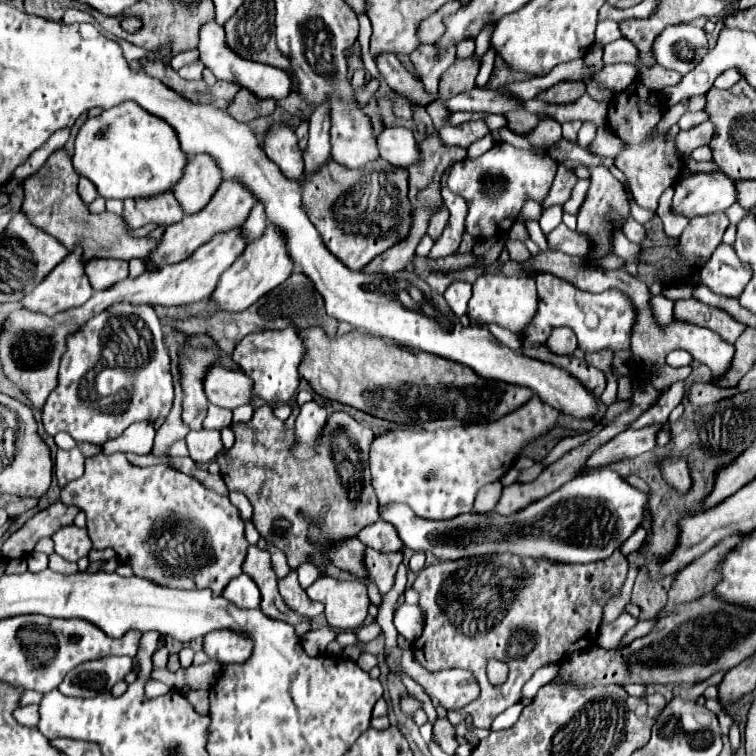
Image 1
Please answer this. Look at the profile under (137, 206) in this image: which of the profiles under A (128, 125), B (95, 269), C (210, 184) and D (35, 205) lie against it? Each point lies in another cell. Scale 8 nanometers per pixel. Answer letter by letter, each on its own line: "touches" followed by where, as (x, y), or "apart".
A: touches (147, 196)
B: apart
C: touches (177, 201)
D: touches (125, 221)

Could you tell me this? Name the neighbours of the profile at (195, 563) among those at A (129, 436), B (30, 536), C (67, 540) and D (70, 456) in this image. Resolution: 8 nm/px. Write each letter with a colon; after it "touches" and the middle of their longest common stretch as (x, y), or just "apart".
A: touches (115, 452)
B: touches (70, 505)
C: touches (89, 537)
D: touches (77, 477)

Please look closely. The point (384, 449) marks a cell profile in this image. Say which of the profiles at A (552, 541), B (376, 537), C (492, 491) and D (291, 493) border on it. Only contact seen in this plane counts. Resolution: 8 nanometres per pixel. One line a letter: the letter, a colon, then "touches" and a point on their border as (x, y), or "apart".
A: touches (419, 515)
B: apart
C: touches (479, 489)
D: touches (370, 472)

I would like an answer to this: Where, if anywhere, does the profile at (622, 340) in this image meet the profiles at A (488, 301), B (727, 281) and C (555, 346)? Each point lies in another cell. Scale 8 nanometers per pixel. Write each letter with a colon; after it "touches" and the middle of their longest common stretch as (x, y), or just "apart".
A: touches (536, 305)
B: apart
C: touches (569, 330)

